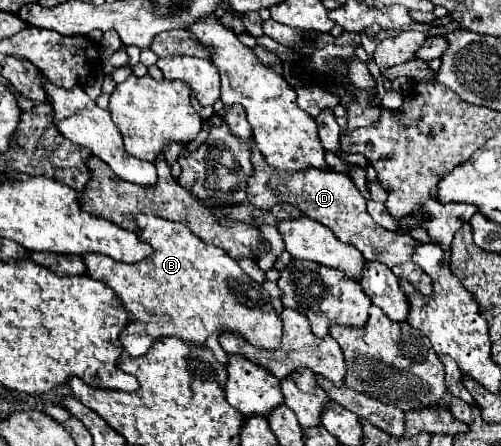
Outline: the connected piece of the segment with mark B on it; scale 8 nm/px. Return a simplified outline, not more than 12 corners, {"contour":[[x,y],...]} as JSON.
{"contour":[[140,213],[154,249],[88,253],[132,321],[130,357],[160,337],[240,333],[280,347],[268,291],[182,223]]}

